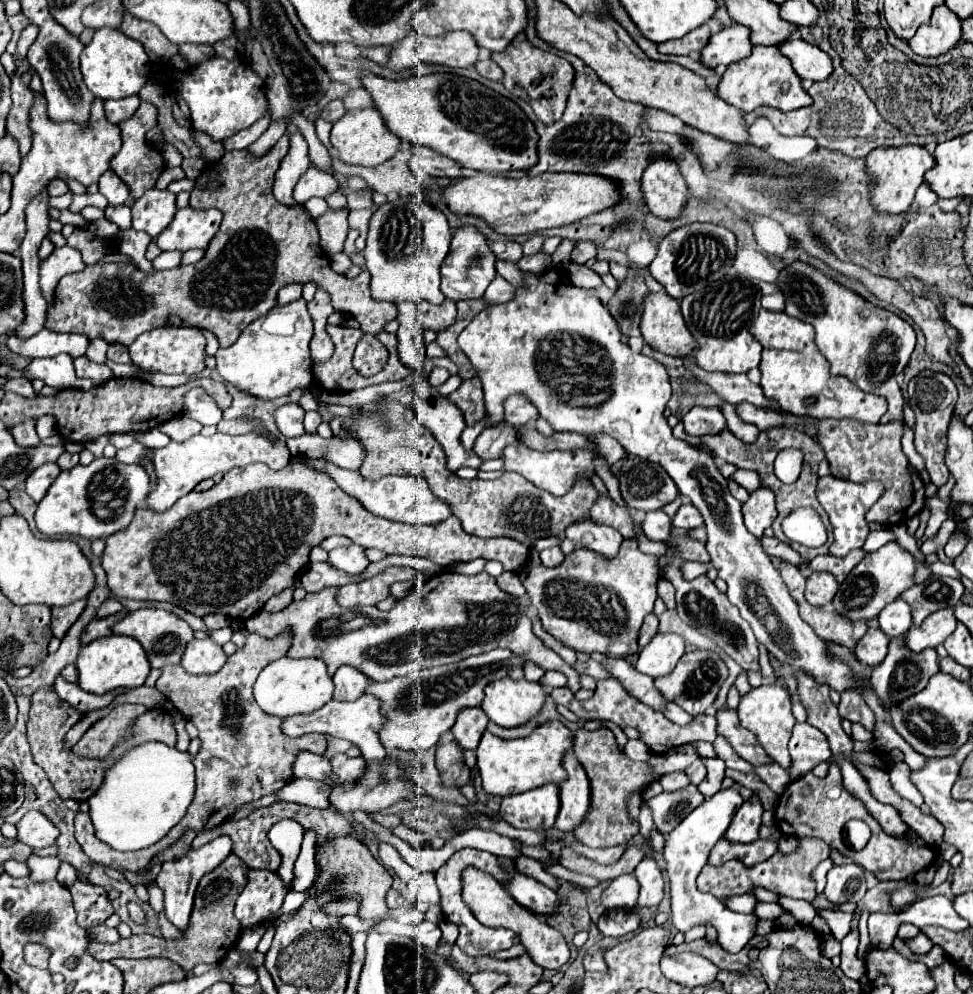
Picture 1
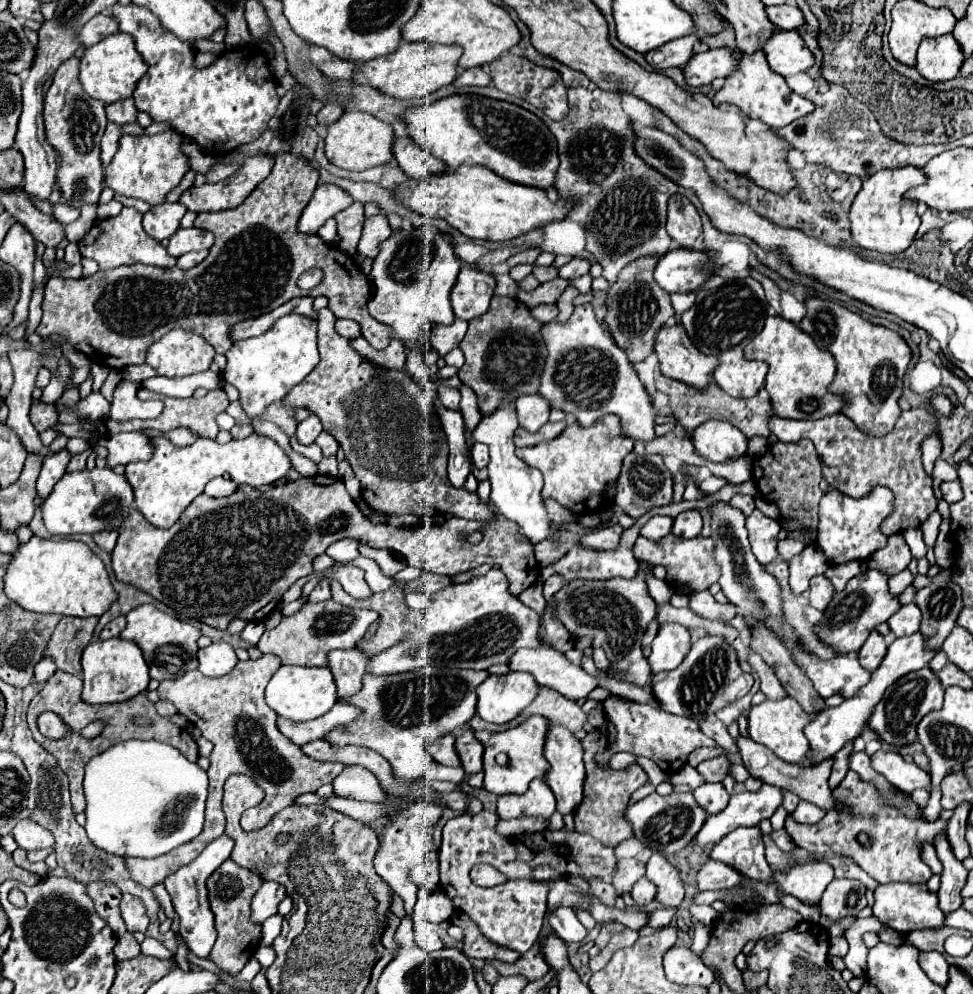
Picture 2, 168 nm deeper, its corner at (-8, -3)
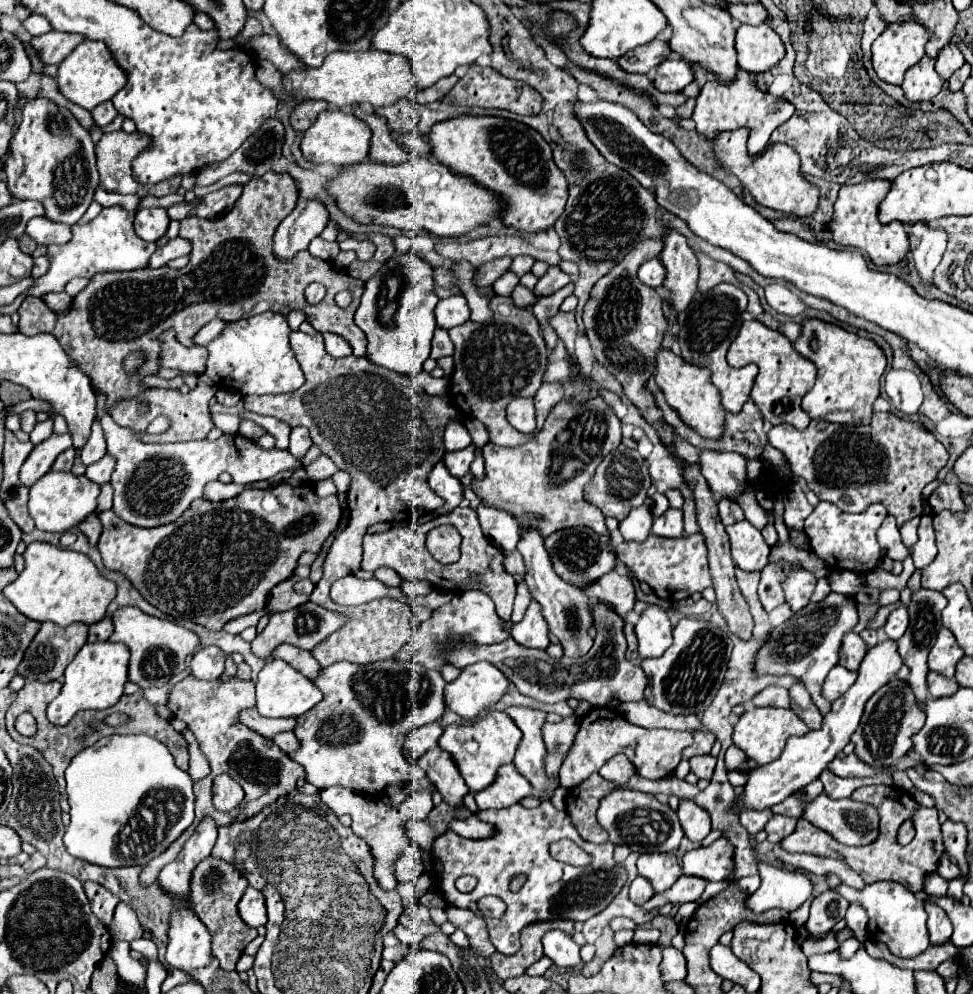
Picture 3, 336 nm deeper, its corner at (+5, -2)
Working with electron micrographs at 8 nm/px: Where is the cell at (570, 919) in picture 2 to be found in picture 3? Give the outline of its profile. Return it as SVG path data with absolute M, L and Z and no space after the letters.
M549 930L543 936L543 948L545 954L561 968L575 968L581 962L579 944L573 940L573 936L561 930Z

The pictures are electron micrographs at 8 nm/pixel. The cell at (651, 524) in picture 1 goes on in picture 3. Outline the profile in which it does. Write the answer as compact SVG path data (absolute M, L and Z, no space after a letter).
M639 506L633 508L629 516L619 524L619 532L625 540L643 542L651 534L651 526L653 526L653 514L649 512L647 506Z

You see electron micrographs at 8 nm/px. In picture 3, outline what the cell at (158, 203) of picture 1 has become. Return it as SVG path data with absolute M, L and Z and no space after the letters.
M149 208L139 210L135 216L135 232L141 240L157 242L169 226L169 216L165 208Z

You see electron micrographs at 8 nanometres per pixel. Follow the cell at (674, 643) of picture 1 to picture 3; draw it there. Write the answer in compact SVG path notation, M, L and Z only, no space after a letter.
M649 606L635 624L635 634L639 640L639 658L645 660L663 656L663 652L671 646L673 626L665 610L659 606Z

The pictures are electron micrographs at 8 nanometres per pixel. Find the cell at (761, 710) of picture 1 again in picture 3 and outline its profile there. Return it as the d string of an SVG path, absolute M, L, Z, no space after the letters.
M749 708L741 714L739 722L735 724L733 742L751 760L755 760L759 766L763 766L763 764L769 764L771 760L775 760L775 756L779 756L779 752L783 752L783 744L787 742L789 736L803 736L807 732L809 732L809 728L805 726L805 722L789 708Z

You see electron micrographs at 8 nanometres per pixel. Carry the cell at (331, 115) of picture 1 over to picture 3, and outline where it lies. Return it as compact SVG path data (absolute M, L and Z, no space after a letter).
M305 100L305 102L301 102L301 104L291 112L289 122L291 122L291 126L293 126L297 132L299 132L299 130L307 130L307 128L313 126L315 118L319 116L319 112L323 112L323 110L327 110L327 108L329 108L329 104L323 102L323 100L315 100L315 102Z

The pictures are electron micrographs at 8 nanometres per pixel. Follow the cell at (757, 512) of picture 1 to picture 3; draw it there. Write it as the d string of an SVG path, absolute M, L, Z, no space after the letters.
M741 520L733 526L727 526L727 534L731 540L731 556L735 564L747 572L763 570L763 566L769 562L771 548L765 544L761 532L751 522Z

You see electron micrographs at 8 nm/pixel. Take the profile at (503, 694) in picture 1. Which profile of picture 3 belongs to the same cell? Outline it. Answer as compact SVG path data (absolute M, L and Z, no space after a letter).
M477 662L463 668L459 678L447 684L445 702L447 708L461 718L475 720L483 710L505 696L509 684L511 682L499 668L487 662Z

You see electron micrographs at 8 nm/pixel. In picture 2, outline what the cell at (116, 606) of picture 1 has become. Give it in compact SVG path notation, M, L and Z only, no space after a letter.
M116 617L116 619L112 619L112 621L102 629L100 639L112 639L112 637L118 637L120 631L124 629L124 625L126 625L126 617Z

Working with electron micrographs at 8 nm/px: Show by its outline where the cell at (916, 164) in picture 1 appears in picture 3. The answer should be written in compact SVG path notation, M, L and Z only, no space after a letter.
M863 180L859 184L841 186L839 198L835 202L835 214L831 220L831 232L833 240L841 246L853 246L873 260L873 264L897 264L909 250L909 240L905 232L905 224L891 222L891 224L879 224L879 204L891 190L889 180Z

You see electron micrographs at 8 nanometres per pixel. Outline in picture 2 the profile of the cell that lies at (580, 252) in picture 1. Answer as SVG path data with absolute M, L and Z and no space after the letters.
M574 257L574 259L570 259L564 267L558 269L558 277L570 281L570 279L578 279L578 277L586 275L588 271L590 271L590 263L588 263L586 259L578 259L578 257Z

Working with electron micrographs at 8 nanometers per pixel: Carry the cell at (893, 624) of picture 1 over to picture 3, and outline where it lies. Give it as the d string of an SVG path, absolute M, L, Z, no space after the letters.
M899 606L897 610L893 610L893 612L889 614L889 618L887 618L883 630L885 630L887 638L891 638L891 640L899 640L899 638L905 634L907 624L909 624L907 608L905 608L905 606Z

